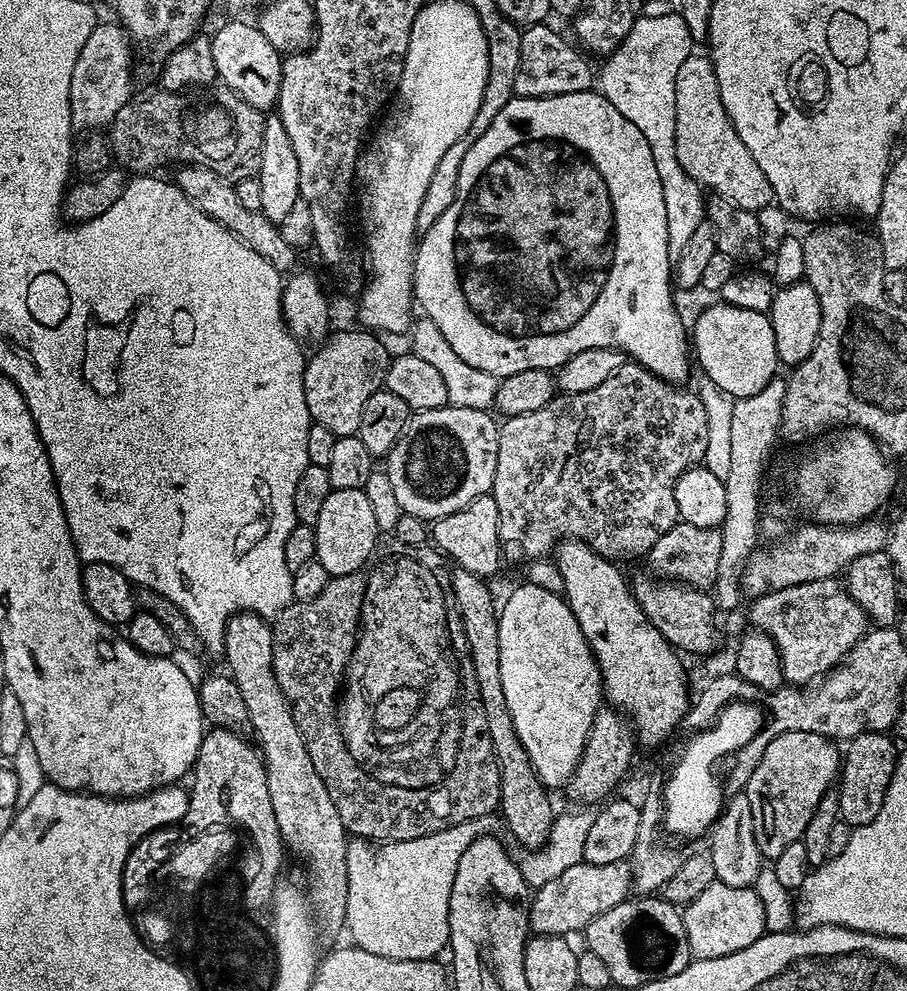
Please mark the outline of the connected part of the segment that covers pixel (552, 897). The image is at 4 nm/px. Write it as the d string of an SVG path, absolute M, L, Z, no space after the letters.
M583 862L562 870L558 878L550 878L546 886L535 889L528 905L528 927L538 936L571 937L571 932L583 933L598 914L614 910L623 900L629 899L632 887L632 870L627 863L594 866Z

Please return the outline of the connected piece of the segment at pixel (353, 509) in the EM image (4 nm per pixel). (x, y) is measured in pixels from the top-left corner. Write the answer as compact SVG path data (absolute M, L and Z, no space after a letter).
M333 488L330 494L326 494L326 503L322 505L322 511L318 513L318 522L314 527L316 561L326 566L329 577L345 576L361 571L373 559L372 551L376 548L376 536L381 535L363 488L354 490Z

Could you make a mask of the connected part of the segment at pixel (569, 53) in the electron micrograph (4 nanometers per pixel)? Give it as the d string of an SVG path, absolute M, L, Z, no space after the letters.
M544 22L529 24L520 33L520 53L511 86L511 91L516 96L561 96L587 92L593 87L594 68L592 72L588 65L589 57L575 43L567 44L548 26Z

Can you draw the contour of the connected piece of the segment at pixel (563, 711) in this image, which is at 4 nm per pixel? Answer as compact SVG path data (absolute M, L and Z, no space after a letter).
M524 582L521 585L521 588L516 588L509 594L508 601L505 604L503 601L502 607L498 612L498 619L500 621L500 625L498 626L498 642L500 643L500 657L502 658L502 691L506 693L506 706L512 711L514 730L518 732L518 738L522 742L524 749L528 752L530 762L536 767L536 775L540 777L540 781L544 783L545 788L549 790L555 790L555 788L563 789L578 766L580 755L586 746L586 738L588 737L590 726L594 722L596 712L602 707L600 671L596 665L594 654L590 650L590 646L586 642L586 638L582 634L582 630L578 626L574 614L570 610L568 601L564 599L563 595L551 592L550 590L542 590L542 586L534 586L531 582Z

